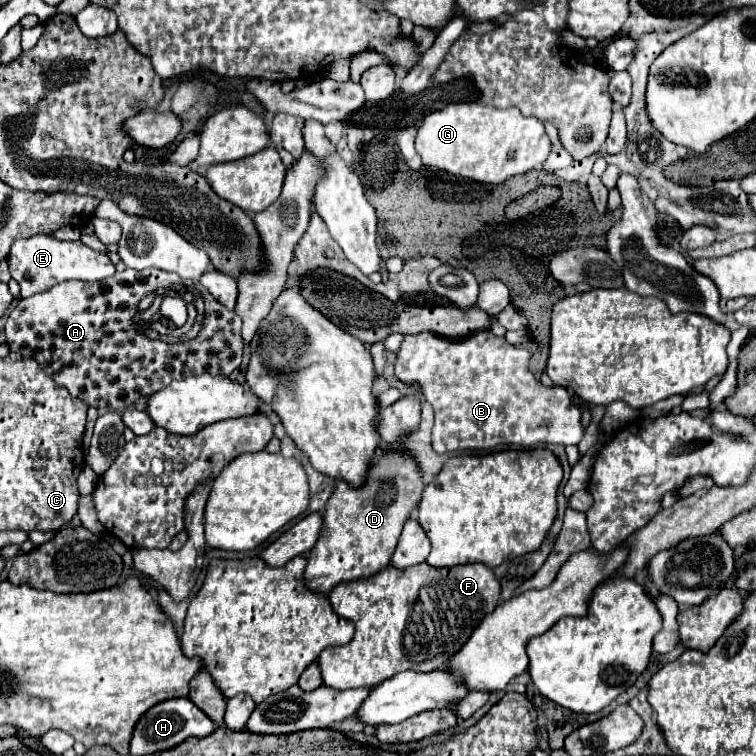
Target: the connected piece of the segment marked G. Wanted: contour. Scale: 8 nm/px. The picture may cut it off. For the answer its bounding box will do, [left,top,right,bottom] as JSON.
[417,102,551,184]

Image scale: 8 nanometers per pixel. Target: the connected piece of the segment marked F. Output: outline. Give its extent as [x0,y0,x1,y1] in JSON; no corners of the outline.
[319,562,501,690]

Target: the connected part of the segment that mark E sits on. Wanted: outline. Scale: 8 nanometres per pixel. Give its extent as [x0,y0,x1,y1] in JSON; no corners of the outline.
[9,234,115,296]

